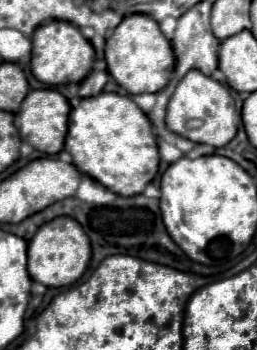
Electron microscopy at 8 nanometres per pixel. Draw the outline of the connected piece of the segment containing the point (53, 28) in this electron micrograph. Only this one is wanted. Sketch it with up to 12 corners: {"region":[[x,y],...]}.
{"region":[[51,21],[33,33],[31,71],[45,85],[79,83],[95,51]]}

